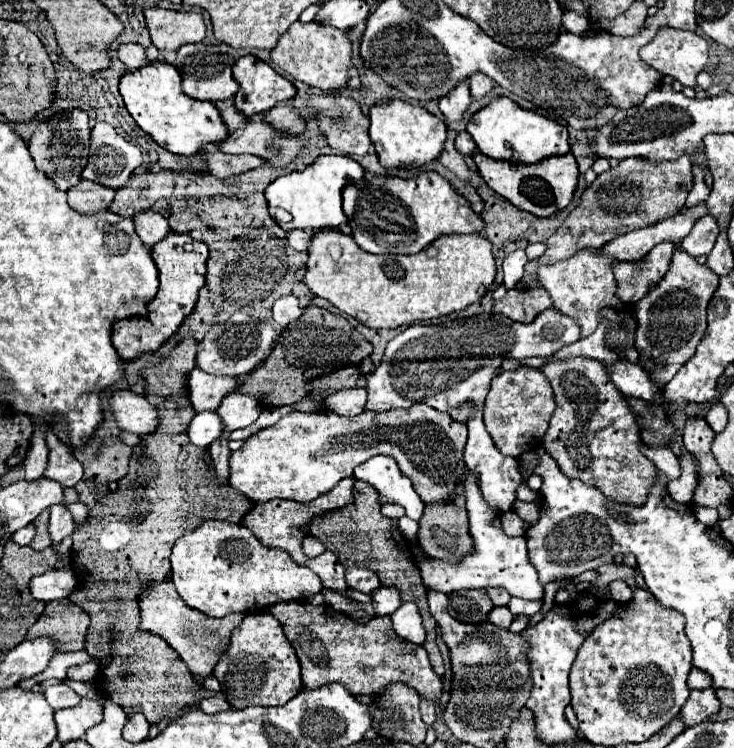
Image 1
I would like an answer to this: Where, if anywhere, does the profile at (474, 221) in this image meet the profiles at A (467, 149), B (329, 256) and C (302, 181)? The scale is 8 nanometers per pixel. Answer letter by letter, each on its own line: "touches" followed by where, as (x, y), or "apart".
A: apart
B: touches (410, 254)
C: touches (341, 198)

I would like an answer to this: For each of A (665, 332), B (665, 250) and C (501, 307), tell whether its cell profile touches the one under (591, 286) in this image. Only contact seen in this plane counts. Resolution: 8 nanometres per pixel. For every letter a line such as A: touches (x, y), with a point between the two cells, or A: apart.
A: touches (634, 339)
B: touches (617, 287)
C: touches (542, 286)

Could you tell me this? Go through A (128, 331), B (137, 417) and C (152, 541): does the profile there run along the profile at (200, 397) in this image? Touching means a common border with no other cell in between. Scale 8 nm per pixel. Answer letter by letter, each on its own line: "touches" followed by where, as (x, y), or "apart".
A: apart
B: apart
C: touches (188, 391)

